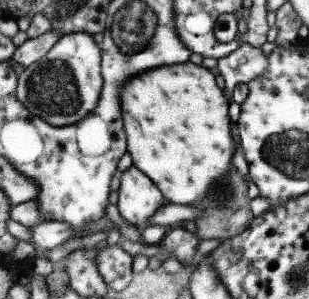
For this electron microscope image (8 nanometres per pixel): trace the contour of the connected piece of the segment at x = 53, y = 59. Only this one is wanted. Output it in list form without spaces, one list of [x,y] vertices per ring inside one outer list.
[[[89,33],[63,34],[43,57],[23,68],[16,77],[17,101],[29,111],[55,127],[77,123],[97,107],[102,87],[100,46]]]

